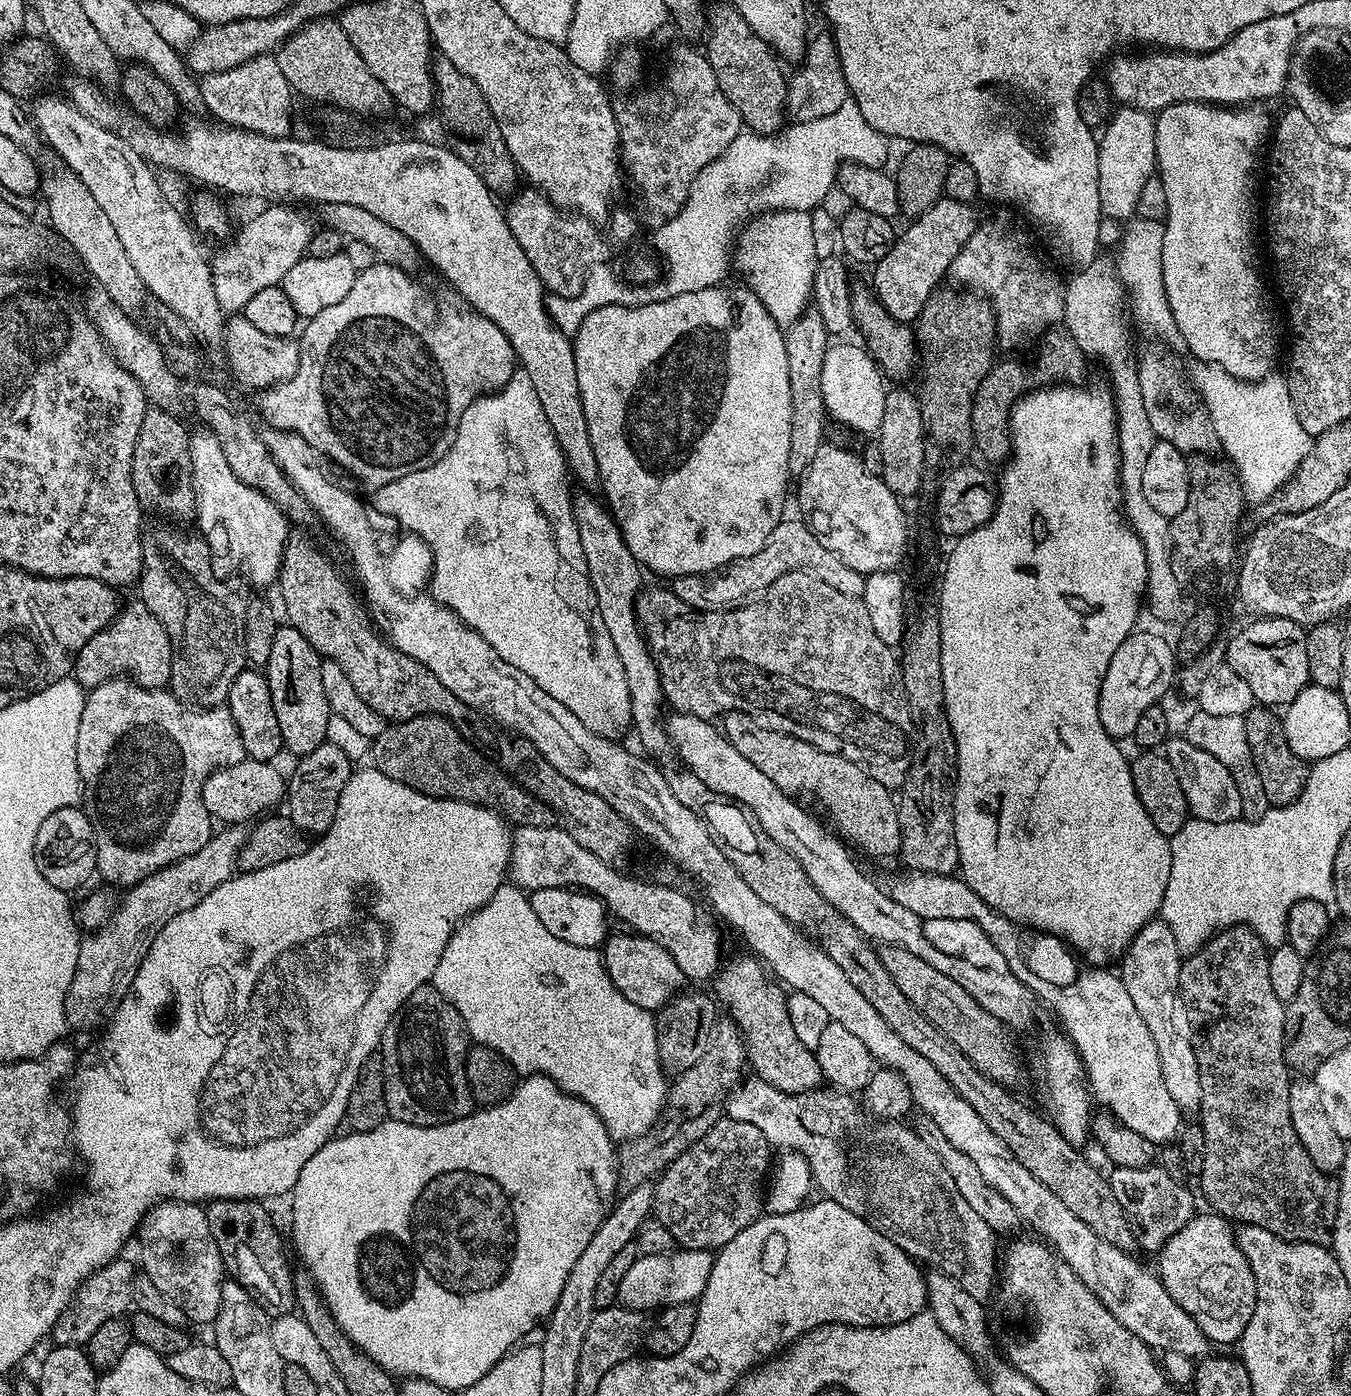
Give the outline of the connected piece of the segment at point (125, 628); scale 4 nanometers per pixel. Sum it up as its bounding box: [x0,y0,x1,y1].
[74,602,172,690]

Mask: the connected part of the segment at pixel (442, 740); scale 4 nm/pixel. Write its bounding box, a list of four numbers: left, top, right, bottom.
[370,716,558,828]

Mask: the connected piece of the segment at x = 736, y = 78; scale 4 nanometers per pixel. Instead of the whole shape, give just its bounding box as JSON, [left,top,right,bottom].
[706,3,788,136]

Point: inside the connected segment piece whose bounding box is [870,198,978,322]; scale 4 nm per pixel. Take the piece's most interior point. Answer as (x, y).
(904, 279)

